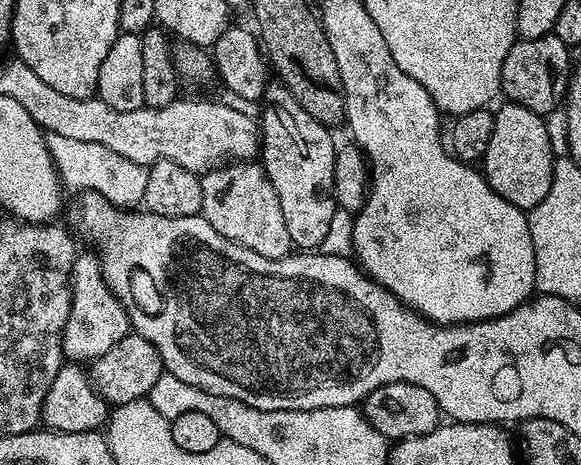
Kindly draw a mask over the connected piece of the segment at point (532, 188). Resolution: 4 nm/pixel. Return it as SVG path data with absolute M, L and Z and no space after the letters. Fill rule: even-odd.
M506 101L503 104L502 108L494 111L492 137L488 141L488 149L482 154L480 170L490 188L504 197L504 201L531 209L548 194L556 156L549 143L543 116L532 113L532 109L524 109L524 105L519 103Z

